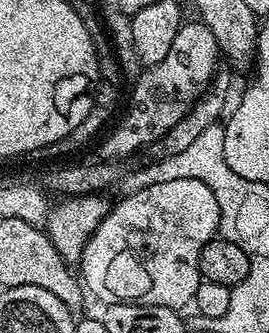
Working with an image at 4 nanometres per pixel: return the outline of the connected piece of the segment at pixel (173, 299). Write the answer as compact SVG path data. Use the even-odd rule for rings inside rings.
M176 179L175 181L163 181L162 183L153 183L149 187L139 187L130 190L130 195L126 197L122 203L114 202L109 208L109 214L95 229L95 233L89 239L85 246L85 252L81 255L79 264L79 275L83 280L84 286L93 295L98 295L104 301L112 301L114 303L141 303L144 307L172 307L174 309L182 309L194 302L197 298L197 290L203 282L201 277L201 250L207 246L210 239L218 234L221 225L221 214L219 213L219 205L215 201L215 193L211 189L207 189L207 185L203 185L203 181L195 181L194 179Z

